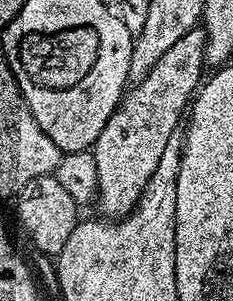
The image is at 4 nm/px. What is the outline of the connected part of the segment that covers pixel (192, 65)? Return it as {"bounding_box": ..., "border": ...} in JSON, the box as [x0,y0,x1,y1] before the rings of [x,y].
{"bounding_box":[90,30,206,220],"border":[[[203,30],[186,33],[147,71],[140,80],[133,82],[124,92],[124,97],[115,113],[106,121],[98,141],[90,148],[94,165],[98,167],[98,185],[94,196],[95,206],[100,206],[99,214],[105,220],[123,219],[136,207],[142,197],[154,168],[162,158],[166,141],[177,134],[182,118],[202,81],[200,69],[205,68],[204,46],[206,37]]]}

